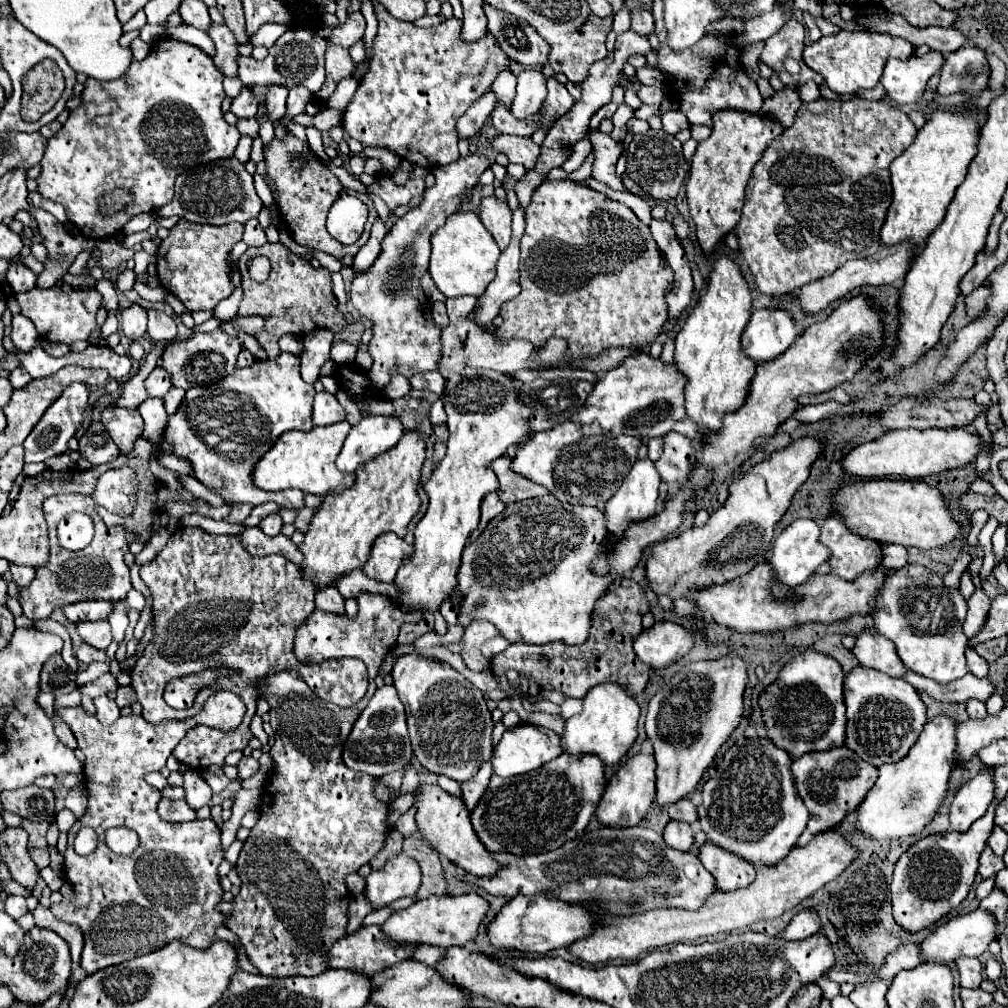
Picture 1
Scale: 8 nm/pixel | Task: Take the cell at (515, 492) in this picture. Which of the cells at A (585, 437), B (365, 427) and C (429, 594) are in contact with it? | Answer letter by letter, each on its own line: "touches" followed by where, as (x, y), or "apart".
A: touches (527, 477)
B: apart
C: touches (494, 472)

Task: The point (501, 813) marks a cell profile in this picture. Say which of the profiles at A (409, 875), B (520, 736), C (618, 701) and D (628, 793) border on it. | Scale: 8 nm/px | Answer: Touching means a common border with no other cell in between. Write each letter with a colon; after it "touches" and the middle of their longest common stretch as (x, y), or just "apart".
A: apart
B: touches (527, 771)
C: touches (586, 755)
D: touches (600, 798)

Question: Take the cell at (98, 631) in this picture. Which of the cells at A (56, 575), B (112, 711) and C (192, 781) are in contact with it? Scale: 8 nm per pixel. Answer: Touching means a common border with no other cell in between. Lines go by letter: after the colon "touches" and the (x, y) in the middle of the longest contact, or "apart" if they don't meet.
A: apart
B: apart
C: apart

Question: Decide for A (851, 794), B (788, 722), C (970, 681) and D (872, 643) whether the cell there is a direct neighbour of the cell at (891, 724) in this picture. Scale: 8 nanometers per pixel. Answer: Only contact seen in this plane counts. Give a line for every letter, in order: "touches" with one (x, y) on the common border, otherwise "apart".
A: touches (860, 756)
B: touches (845, 710)
C: touches (910, 684)
D: touches (879, 671)

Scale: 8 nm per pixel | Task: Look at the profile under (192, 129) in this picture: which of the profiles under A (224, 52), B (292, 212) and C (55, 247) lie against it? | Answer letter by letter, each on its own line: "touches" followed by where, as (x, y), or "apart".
A: touches (216, 66)
B: apart
C: touches (86, 236)

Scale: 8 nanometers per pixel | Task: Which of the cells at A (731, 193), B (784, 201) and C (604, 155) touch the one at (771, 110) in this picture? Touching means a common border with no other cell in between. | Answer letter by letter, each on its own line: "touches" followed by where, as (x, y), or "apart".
A: touches (773, 119)
B: touches (794, 117)
C: apart

